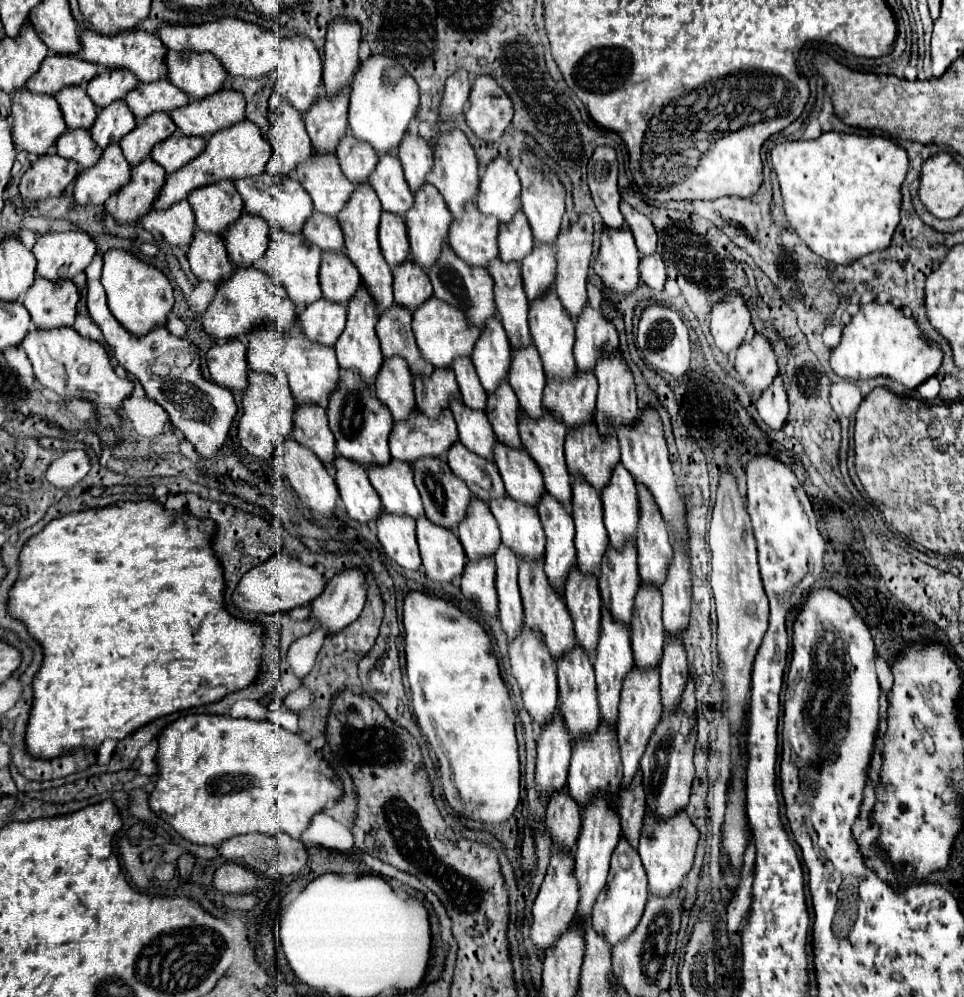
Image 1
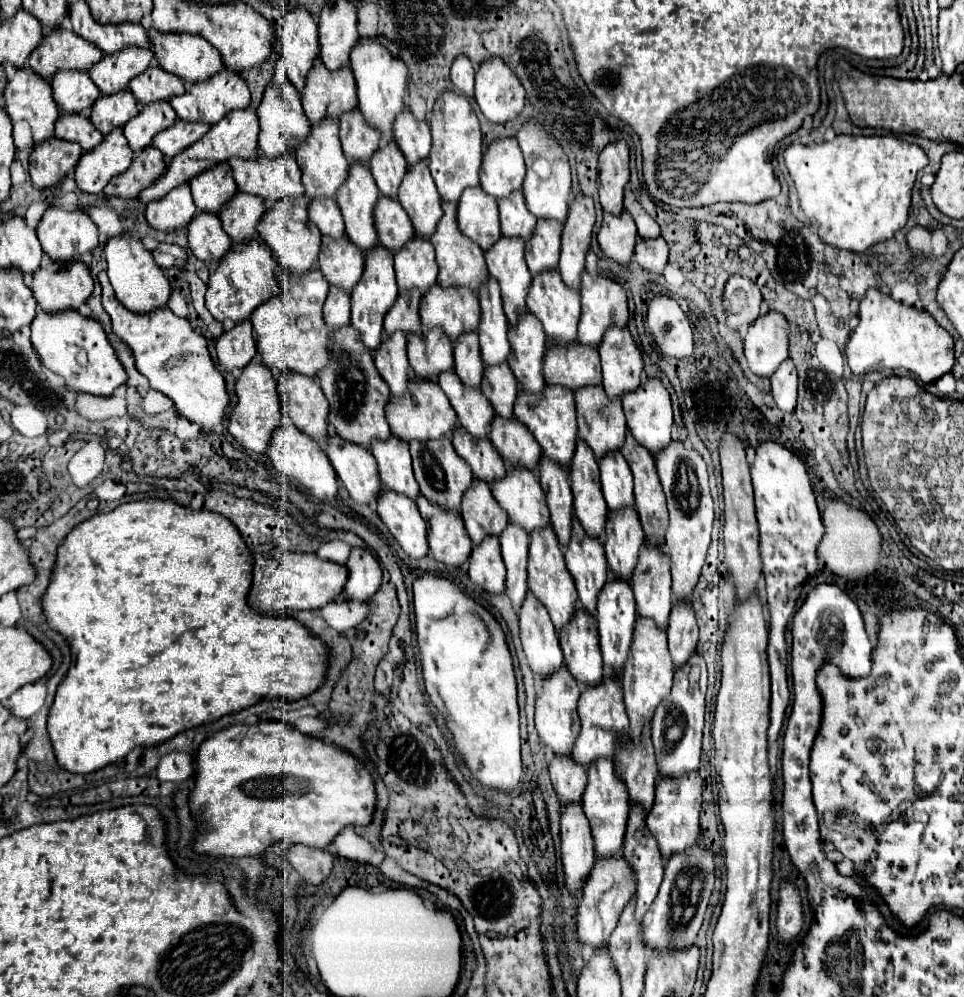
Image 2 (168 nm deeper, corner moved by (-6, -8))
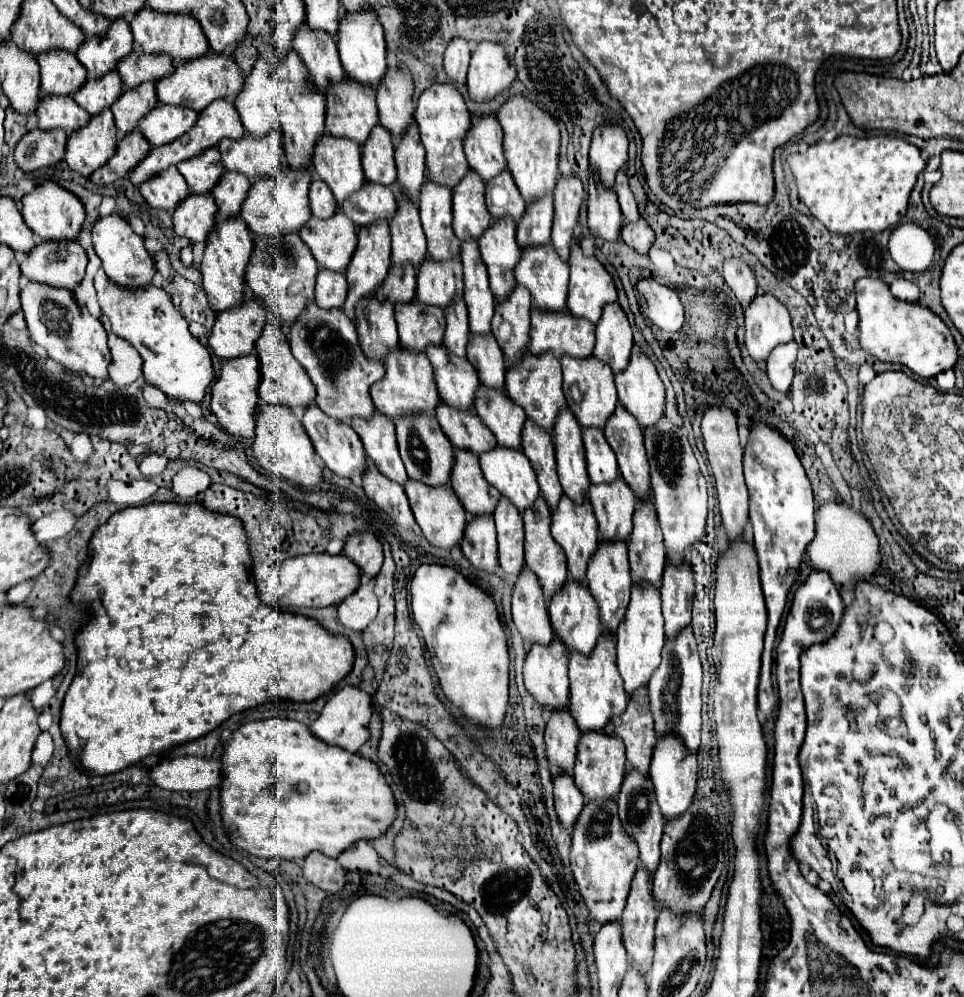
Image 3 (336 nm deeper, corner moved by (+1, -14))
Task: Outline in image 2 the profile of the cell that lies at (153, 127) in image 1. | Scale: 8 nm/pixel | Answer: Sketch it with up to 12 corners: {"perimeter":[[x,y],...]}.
{"perimeter":[[168,102],[148,104],[124,126],[134,152],[176,122]]}

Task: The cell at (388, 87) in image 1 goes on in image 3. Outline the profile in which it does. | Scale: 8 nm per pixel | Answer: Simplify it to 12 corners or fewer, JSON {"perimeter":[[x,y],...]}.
{"perimeter":[[373,8],[343,14],[337,48],[345,72],[377,88],[387,70]]}

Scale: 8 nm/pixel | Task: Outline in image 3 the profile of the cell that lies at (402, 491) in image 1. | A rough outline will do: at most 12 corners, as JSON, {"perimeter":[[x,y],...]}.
{"perimeter":[[379,410],[371,422],[351,422],[367,458],[393,482],[407,472],[395,424]]}

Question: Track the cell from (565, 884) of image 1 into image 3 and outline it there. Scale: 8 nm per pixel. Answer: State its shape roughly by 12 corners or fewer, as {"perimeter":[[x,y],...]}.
{"perimeter":[[571,774],[553,778],[555,808],[563,828],[571,830],[583,794]]}

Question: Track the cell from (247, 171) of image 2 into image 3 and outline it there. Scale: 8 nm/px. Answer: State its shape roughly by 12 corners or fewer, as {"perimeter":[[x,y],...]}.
{"perimeter":[[283,130],[267,138],[223,138],[227,170],[251,182],[277,176]]}

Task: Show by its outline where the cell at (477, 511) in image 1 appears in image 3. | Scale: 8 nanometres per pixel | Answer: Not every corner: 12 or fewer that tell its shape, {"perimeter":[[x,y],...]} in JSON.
{"perimeter":[[455,450],[451,486],[471,516],[491,514],[501,498],[479,458]]}

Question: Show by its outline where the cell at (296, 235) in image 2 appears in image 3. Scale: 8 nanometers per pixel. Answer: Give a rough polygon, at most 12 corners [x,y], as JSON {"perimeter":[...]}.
{"perimeter":[[283,164],[251,184],[241,218],[259,236],[311,218],[311,174]]}

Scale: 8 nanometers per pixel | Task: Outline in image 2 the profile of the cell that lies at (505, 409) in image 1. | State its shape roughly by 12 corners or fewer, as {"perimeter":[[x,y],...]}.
{"perimeter":[[508,364],[484,370],[480,388],[500,418],[514,418],[518,386]]}

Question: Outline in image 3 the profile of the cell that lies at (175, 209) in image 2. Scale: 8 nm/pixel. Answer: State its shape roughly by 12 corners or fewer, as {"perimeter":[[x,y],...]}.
{"perimeter":[[175,166],[143,182],[151,208],[173,210],[189,190]]}

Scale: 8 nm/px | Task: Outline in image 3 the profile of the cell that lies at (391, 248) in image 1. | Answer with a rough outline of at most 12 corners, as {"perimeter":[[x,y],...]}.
{"perimeter":[[363,182],[341,212],[357,226],[391,220],[397,208],[389,186]]}

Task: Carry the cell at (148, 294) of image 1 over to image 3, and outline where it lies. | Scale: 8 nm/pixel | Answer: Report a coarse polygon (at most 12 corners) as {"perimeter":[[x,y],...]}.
{"perimeter":[[123,216],[93,224],[105,274],[139,288],[155,274],[153,258]]}

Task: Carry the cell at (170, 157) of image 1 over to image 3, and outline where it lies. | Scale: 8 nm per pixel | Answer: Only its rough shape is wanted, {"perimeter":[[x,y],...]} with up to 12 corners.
{"perimeter":[[163,106],[137,128],[153,146],[185,134],[195,120],[187,106]]}

